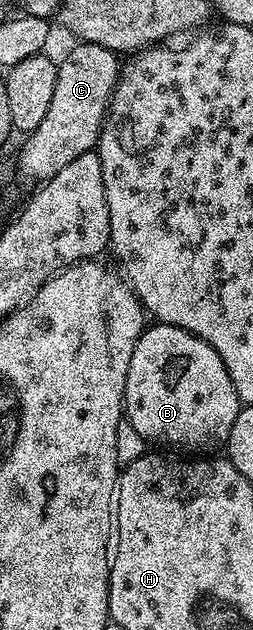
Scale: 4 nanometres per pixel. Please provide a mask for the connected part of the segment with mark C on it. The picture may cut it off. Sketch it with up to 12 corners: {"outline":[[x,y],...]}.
{"outline":[[76,42],[54,98],[20,148],[49,180],[95,149],[120,76],[117,53]]}

